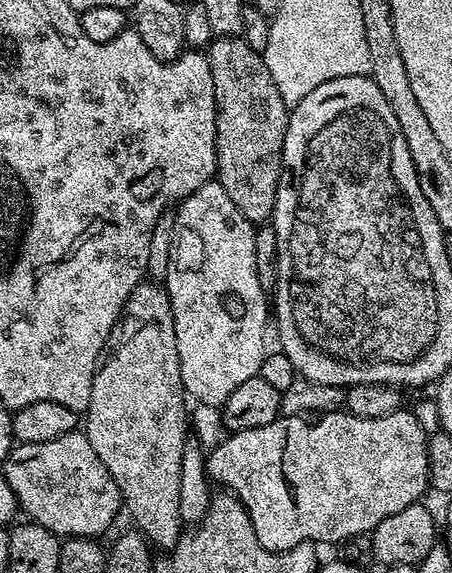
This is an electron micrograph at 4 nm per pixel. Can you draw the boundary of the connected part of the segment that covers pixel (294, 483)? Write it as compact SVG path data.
M405 408L398 409L395 413L389 413L388 415L380 415L376 419L364 419L363 417L357 417L351 413L345 411L335 411L332 413L323 413L317 419L307 419L302 415L282 415L279 416L278 420L268 423L268 427L252 427L248 431L240 431L239 433L230 433L227 436L224 443L217 445L215 449L209 450L206 459L206 475L210 478L211 482L215 486L223 485L223 490L229 491L233 496L238 498L238 502L248 511L248 515L252 519L252 531L256 531L256 539L266 548L268 551L273 553L283 553L288 551L292 547L297 545L305 545L307 543L319 543L318 541L346 541L349 537L358 537L361 533L365 535L373 534L374 528L379 525L384 519L388 519L388 515L396 515L396 511L404 511L404 507L409 505L419 504L423 500L422 496L425 495L426 489L428 493L428 486L430 485L430 451L428 448L428 435L422 429L420 423L417 422L416 415L413 411L407 411Z

